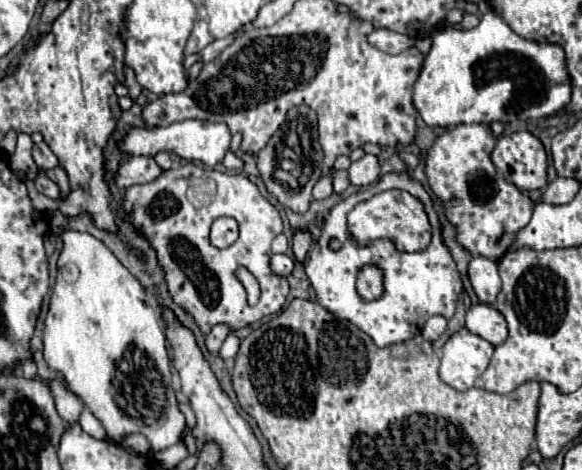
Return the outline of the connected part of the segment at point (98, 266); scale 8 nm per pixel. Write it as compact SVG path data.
M53 226L51 228L55 236L59 236L63 240L63 250L59 254L59 274L55 278L55 286L51 290L51 297L49 302L49 311L45 319L45 328L43 332L43 355L45 362L49 364L49 368L53 368L57 374L63 376L63 380L67 382L67 388L77 394L83 404L101 420L101 424L105 426L107 430L107 438L109 440L115 440L115 442L121 442L123 436L127 434L135 434L135 432L141 432L147 436L149 444L153 446L155 452L159 450L165 450L173 444L177 444L181 440L181 432L185 428L185 416L177 410L177 406L169 406L167 412L165 406L169 404L169 386L171 386L171 366L169 366L169 356L167 356L167 340L165 340L165 334L163 334L163 326L161 326L160 308L156 302L155 297L148 293L139 280L115 258L115 254L101 242L97 240L95 236L87 234L87 232L77 232L77 230L71 230L67 226Z

